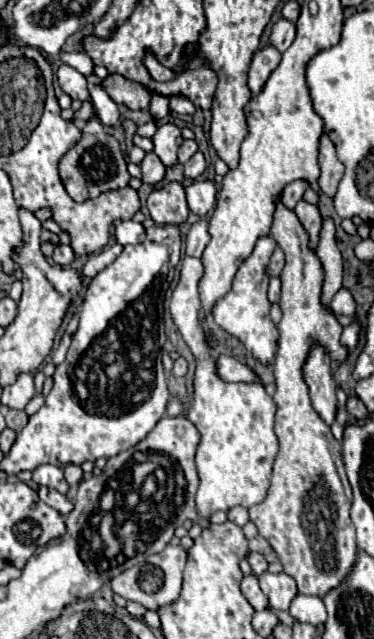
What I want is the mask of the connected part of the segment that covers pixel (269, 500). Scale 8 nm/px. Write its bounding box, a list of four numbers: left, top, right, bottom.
[249,202,357,596]

